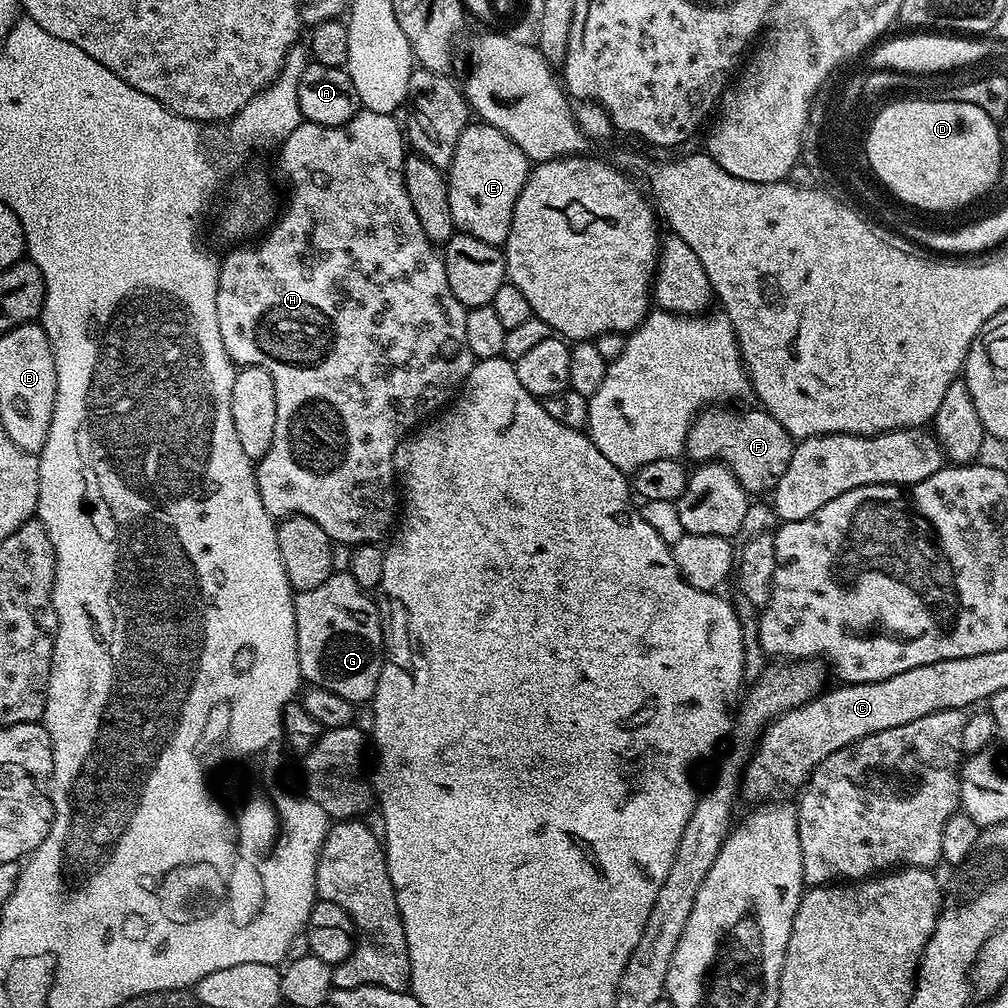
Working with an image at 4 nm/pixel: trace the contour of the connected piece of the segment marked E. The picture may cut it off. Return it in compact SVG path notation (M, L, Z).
M470 122L464 127L458 138L452 165L446 169L450 214L454 214L457 229L465 232L467 236L482 238L482 242L487 244L503 246L509 243L514 206L526 186L529 171L528 155L514 142L510 142L510 138L506 138L506 134L502 134L502 130L483 122Z

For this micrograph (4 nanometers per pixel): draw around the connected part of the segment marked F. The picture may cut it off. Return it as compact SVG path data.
M712 406L701 412L688 431L686 456L693 462L719 461L727 465L749 494L771 493L782 474L786 474L786 466L790 466L794 447L792 436L766 411L732 410L728 406Z

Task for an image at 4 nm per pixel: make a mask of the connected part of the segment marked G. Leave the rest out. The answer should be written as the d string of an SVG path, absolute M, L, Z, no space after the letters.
M346 570L333 571L322 586L314 586L314 590L295 593L294 614L296 615L296 649L300 663L300 675L309 685L325 688L342 698L353 702L371 701L376 693L380 671L386 659L386 628L382 623L382 612L376 609L369 593L354 582L354 578Z

